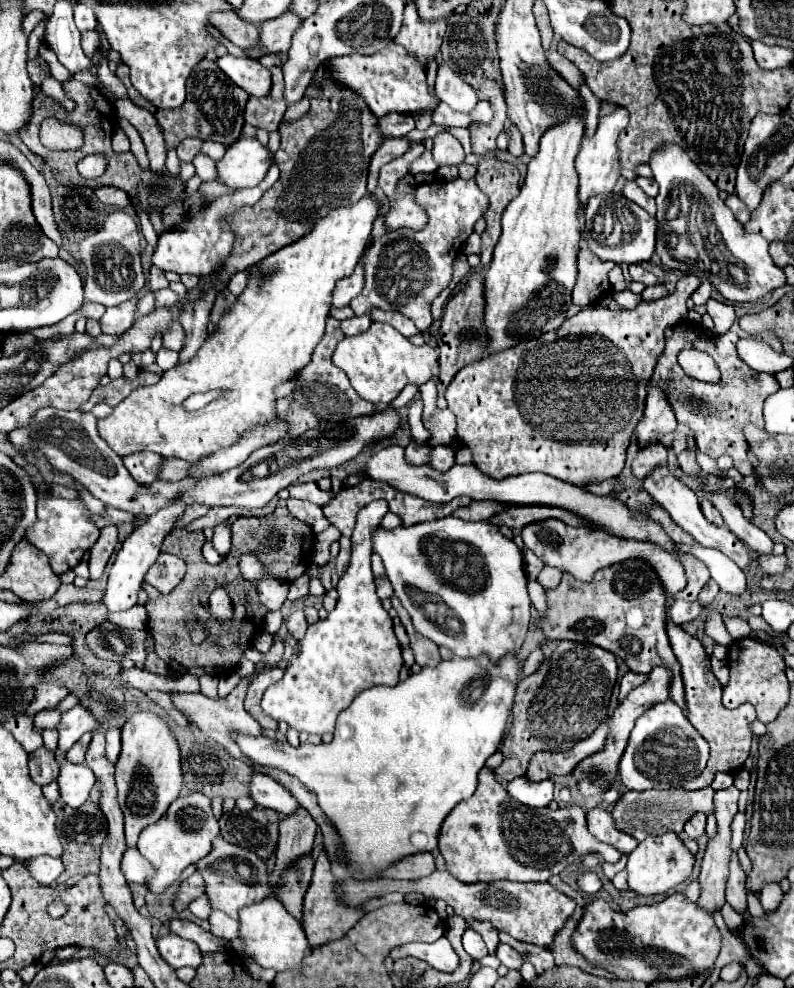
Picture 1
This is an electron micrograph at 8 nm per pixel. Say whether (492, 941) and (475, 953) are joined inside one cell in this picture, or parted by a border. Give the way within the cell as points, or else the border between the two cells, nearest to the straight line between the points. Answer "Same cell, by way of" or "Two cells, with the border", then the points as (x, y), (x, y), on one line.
Two cells, with the border (468, 925), (472, 926), (472, 929), (474, 931), (480, 933), (481, 938), (484, 940), (484, 943), (486, 944), (489, 954)

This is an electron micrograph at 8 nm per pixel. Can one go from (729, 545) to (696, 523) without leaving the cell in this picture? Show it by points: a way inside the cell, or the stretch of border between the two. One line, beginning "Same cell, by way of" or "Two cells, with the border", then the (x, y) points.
Same cell, by way of (712, 534)

